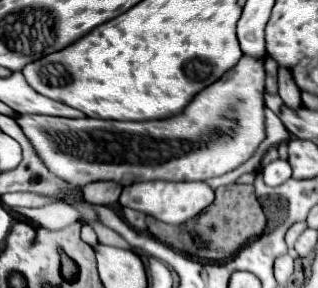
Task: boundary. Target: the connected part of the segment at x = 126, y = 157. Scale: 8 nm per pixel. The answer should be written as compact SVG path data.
M241 58L239 64L229 70L219 82L207 86L203 94L199 92L193 102L173 118L165 120L147 120L147 122L117 122L117 120L93 120L93 118L55 118L55 116L19 116L17 124L23 134L33 144L35 152L55 174L57 178L83 188L91 182L117 182L121 186L129 186L135 182L147 180L167 180L167 182L203 182L221 174L227 174L247 162L259 144L265 140L265 68L263 60Z

